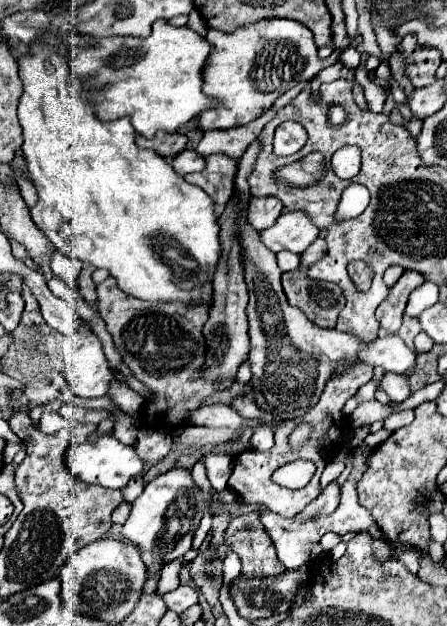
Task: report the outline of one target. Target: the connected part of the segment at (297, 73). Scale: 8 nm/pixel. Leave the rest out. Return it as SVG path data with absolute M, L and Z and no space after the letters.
M280 17L262 19L254 25L240 27L234 33L208 29L208 43L212 45L212 51L202 69L202 91L204 95L214 97L218 103L216 107L204 109L204 113L198 117L204 131L232 129L258 119L292 85L310 81L326 65L336 63L334 55L330 57L330 63L318 57L318 47L314 45L314 37L308 27Z

